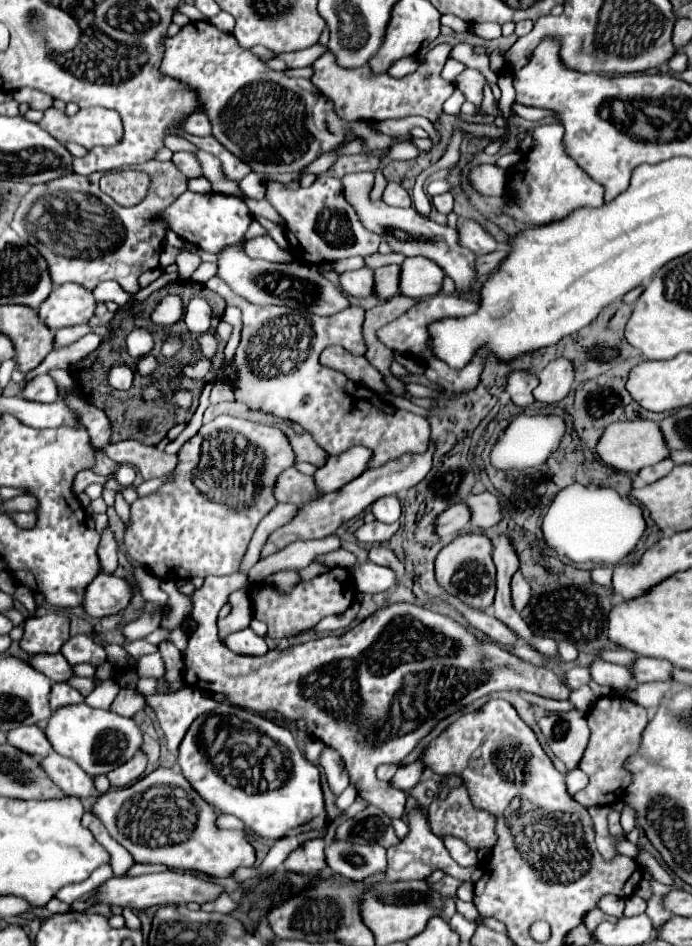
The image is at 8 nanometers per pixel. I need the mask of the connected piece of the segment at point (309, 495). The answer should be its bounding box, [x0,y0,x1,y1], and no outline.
[276,469,320,505]

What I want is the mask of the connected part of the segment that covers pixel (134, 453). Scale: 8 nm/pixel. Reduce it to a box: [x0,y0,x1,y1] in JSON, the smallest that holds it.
[104,441,178,479]

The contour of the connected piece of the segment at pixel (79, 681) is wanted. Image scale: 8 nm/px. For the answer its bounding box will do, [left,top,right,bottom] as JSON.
[68,677,98,697]

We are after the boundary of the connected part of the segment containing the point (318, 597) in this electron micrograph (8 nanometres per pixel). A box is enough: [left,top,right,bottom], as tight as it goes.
[248,567,356,639]

